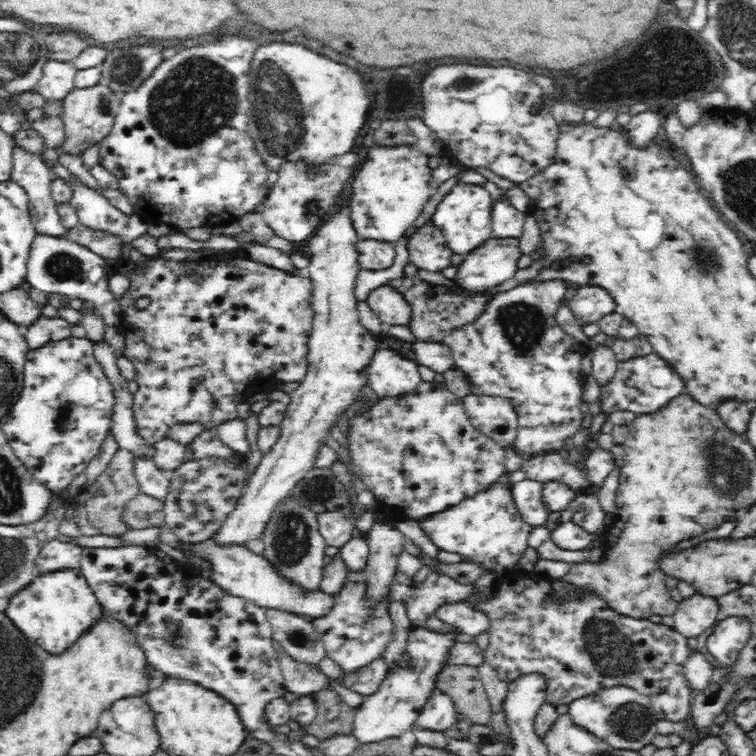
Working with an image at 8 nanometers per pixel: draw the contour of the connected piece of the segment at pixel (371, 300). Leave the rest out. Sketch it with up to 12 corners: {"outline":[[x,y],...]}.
{"outline":[[392,285],[365,300],[386,327],[406,326],[410,305]]}

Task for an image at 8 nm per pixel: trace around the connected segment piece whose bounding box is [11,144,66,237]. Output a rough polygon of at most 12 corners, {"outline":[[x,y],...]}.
{"outline":[[14,144],[11,179],[29,196],[36,233],[63,237],[42,153]]}

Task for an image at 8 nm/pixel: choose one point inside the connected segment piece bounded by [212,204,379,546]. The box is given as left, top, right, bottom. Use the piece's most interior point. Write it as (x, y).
(340, 349)

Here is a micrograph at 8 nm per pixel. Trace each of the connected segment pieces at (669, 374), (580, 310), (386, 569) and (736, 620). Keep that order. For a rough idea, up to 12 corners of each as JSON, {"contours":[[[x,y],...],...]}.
{"contours":[[[652,352],[618,362],[601,410],[650,414],[684,392]],[[580,285],[566,304],[582,327],[618,310],[601,286]],[[374,521],[366,585],[380,601],[389,596],[406,537],[394,523]],[[746,618],[718,621],[708,652],[730,666],[751,638]]]}

